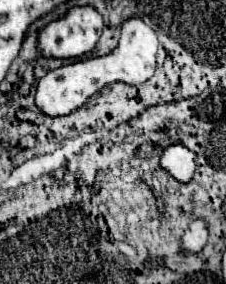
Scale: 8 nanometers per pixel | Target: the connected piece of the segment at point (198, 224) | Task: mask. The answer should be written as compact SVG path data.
M203 220L192 221L182 237L183 250L186 253L202 251L208 242L208 237L207 224Z

